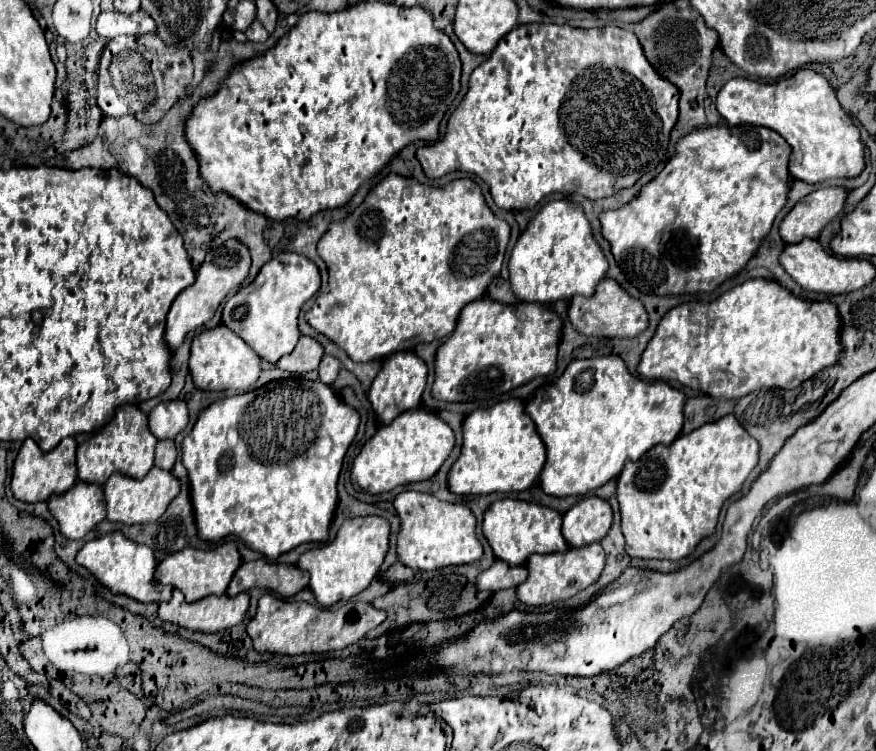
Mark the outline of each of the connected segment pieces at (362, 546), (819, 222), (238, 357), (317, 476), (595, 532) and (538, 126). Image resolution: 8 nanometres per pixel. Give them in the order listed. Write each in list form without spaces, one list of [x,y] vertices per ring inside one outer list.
[[[360,516],[346,520],[334,542],[304,552],[298,560],[298,568],[310,572],[310,590],[322,606],[332,606],[340,600],[350,600],[358,592],[370,586],[380,574],[380,566],[386,558],[390,544],[390,526],[380,516]]]
[[[838,186],[820,188],[802,198],[780,222],[780,236],[784,242],[794,244],[804,238],[818,238],[822,230],[844,212],[848,192]]]
[[[224,324],[202,330],[192,340],[192,352],[190,352],[190,376],[200,390],[240,390],[246,392],[254,386],[260,374],[260,358],[258,354],[230,328]]]
[[[290,378],[290,380],[274,380],[268,382],[266,386],[260,386],[256,390],[250,390],[246,394],[238,394],[232,398],[218,400],[210,404],[202,414],[198,416],[194,428],[182,442],[182,464],[188,470],[190,478],[190,496],[194,504],[194,516],[196,516],[196,526],[198,526],[198,536],[202,540],[218,540],[225,538],[230,534],[240,536],[252,550],[264,554],[266,558],[278,558],[284,552],[290,552],[292,548],[304,544],[304,542],[328,542],[330,536],[330,524],[334,518],[334,508],[338,500],[336,484],[338,484],[338,474],[342,470],[342,460],[352,444],[360,424],[360,414],[344,404],[344,400],[326,384],[322,382],[312,382],[304,378]]]
[[[588,496],[576,502],[566,514],[562,534],[574,548],[600,542],[612,526],[612,508],[598,496]]]
[[[520,24],[512,32],[508,32],[498,42],[492,56],[472,72],[470,90],[466,98],[460,102],[460,106],[452,112],[444,140],[418,148],[416,158],[420,160],[428,178],[440,178],[456,170],[480,176],[490,186],[496,206],[504,210],[532,210],[548,194],[580,194],[590,200],[602,200],[616,194],[622,188],[634,186],[642,174],[654,170],[654,166],[664,160],[670,132],[678,120],[678,100],[680,90],[674,84],[670,84],[670,80],[660,76],[652,64],[648,64],[642,52],[642,44],[638,42],[632,30],[624,30],[618,26],[582,30],[560,24]]]

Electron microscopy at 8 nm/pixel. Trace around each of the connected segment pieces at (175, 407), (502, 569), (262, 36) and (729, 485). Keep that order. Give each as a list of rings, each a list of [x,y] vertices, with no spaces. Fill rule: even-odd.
[[[184,400],[160,402],[150,412],[150,430],[158,440],[176,438],[188,426],[188,404]]]
[[[496,560],[486,572],[478,576],[478,588],[488,592],[498,592],[504,588],[518,588],[528,576],[524,566],[510,566],[504,560]]]
[[[254,22],[254,24],[248,26],[246,40],[250,40],[250,42],[266,42],[266,38],[268,38],[268,32],[262,28],[260,22]]]
[[[734,414],[704,424],[690,434],[680,434],[670,446],[654,446],[642,460],[628,462],[618,478],[618,502],[622,514],[622,532],[626,538],[626,554],[644,560],[674,560],[690,556],[694,548],[714,534],[722,504],[740,492],[748,474],[756,468],[760,444],[738,424]]]

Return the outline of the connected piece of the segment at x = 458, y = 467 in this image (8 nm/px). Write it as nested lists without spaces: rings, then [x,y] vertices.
[[[510,398],[490,408],[478,408],[464,420],[462,452],[448,474],[448,488],[454,494],[492,494],[492,492],[522,492],[538,480],[546,448],[538,436],[534,422],[526,416],[524,402]]]

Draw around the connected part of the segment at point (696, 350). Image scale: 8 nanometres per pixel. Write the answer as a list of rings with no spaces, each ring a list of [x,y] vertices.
[[[748,280],[714,302],[690,302],[672,308],[660,320],[656,336],[644,350],[638,372],[648,380],[678,380],[714,398],[730,400],[770,386],[796,388],[816,376],[818,370],[834,366],[842,358],[842,352],[836,304],[828,300],[802,300],[774,280]]]

